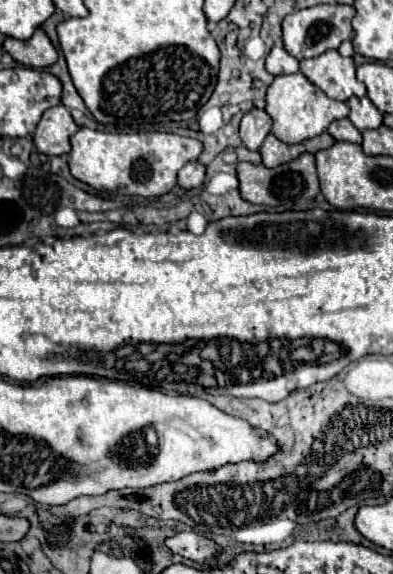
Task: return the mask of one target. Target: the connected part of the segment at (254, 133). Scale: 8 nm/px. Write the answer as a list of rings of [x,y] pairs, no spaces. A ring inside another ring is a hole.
[[[253,109],[241,119],[241,139],[251,151],[257,151],[271,131],[271,117],[263,109]]]

